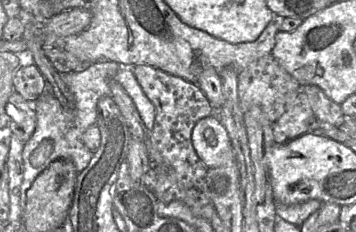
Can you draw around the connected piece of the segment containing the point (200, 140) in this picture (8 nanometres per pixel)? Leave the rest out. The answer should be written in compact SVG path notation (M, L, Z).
M216 114L195 124L191 140L196 154L207 168L237 164L228 133Z

